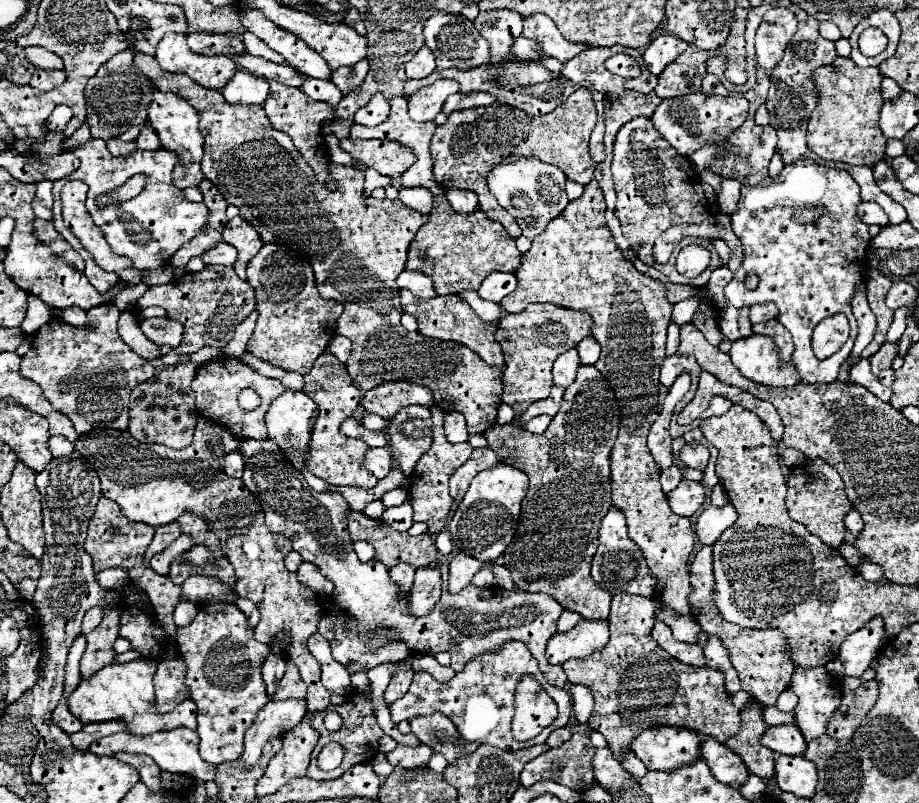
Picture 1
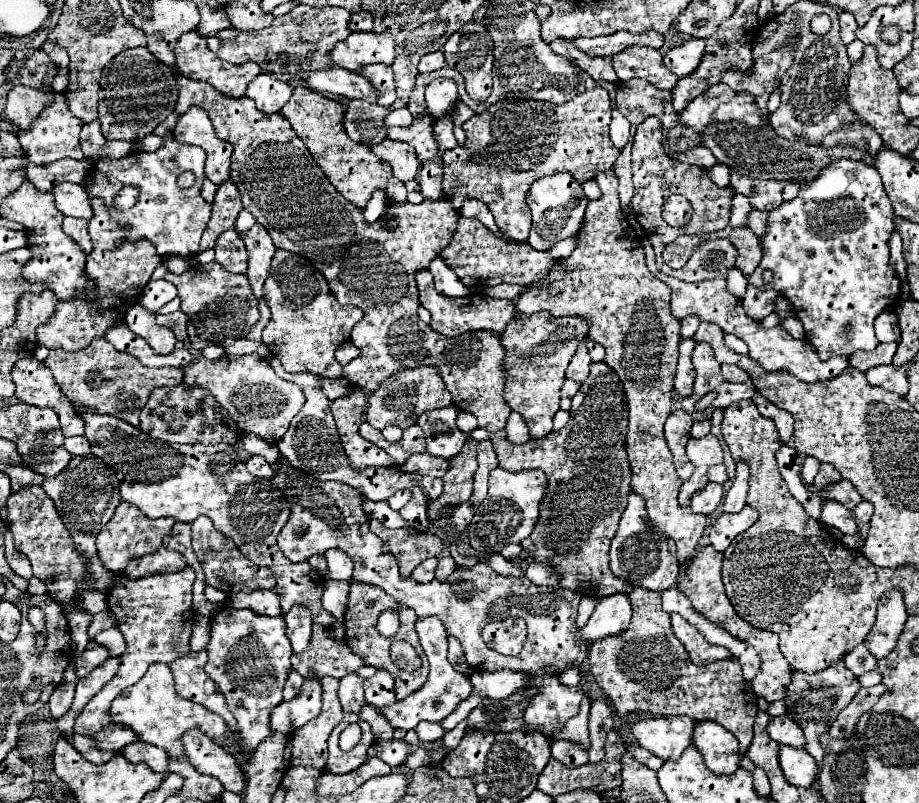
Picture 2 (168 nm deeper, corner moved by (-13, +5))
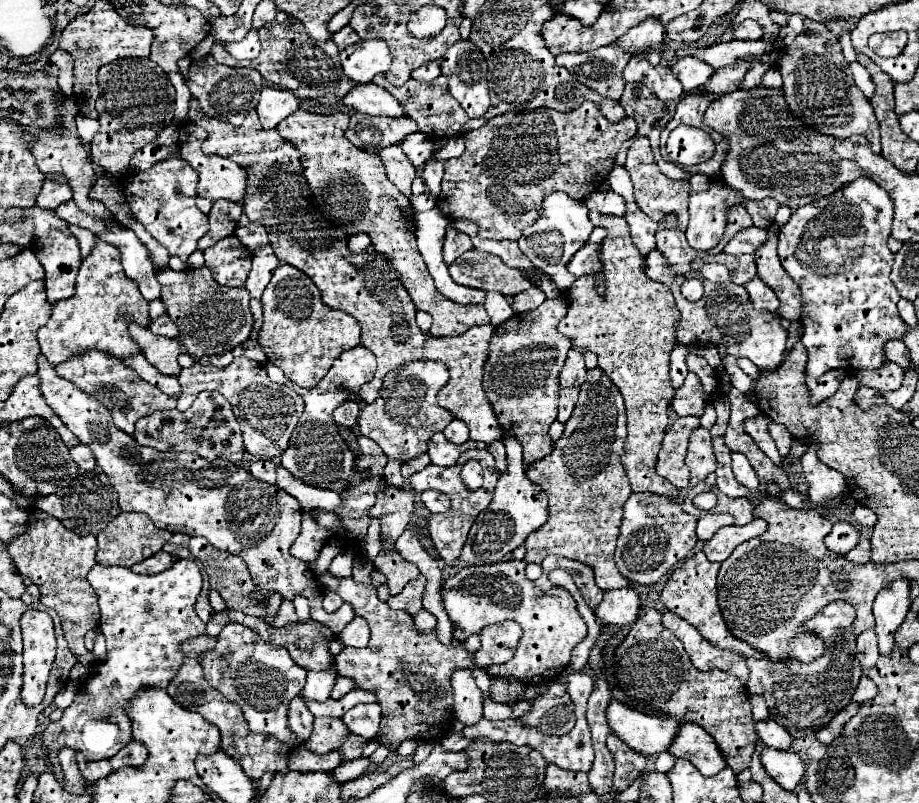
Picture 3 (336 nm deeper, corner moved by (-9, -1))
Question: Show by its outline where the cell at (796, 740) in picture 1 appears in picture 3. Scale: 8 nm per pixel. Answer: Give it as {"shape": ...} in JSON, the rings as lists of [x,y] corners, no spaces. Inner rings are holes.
{"shape":[[[766,719],[766,721],[758,721],[756,723],[756,733],[760,737],[760,741],[766,745],[766,747],[774,747],[774,749],[784,749],[788,751],[790,745],[792,745],[792,737],[790,733],[778,725],[774,719]]]}

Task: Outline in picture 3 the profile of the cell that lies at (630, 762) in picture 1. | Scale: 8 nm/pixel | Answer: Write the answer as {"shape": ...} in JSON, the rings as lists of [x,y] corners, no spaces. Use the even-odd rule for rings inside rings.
{"shape":[[[662,753],[662,755],[658,755],[658,757],[654,759],[654,769],[656,769],[656,771],[666,773],[668,769],[672,769],[674,761],[676,761],[676,757],[672,757],[670,753]]]}

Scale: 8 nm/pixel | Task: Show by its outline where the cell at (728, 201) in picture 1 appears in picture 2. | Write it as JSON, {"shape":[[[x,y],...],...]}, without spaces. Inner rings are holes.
{"shape":[[[750,211],[748,215],[748,221],[750,221],[750,229],[752,233],[762,239],[762,235],[766,233],[766,225],[768,225],[768,213],[760,213],[760,211]]]}

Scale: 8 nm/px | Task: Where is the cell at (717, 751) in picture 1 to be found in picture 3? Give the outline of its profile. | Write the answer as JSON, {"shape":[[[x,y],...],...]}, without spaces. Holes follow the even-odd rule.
{"shape":[[[694,723],[680,725],[676,739],[670,747],[670,753],[674,757],[688,759],[706,777],[716,775],[726,767],[724,753],[720,753],[712,735]]]}

